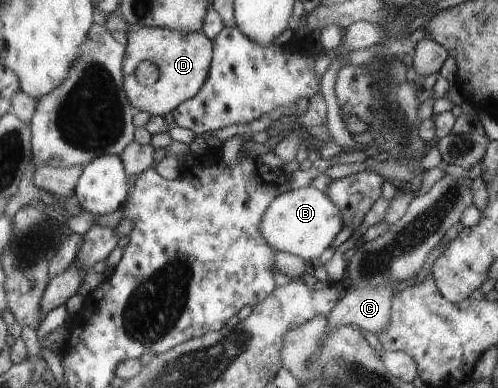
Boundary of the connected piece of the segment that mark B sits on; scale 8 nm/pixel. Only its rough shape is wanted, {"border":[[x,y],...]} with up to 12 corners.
{"border":[[312,186],[271,203],[260,223],[278,252],[315,261],[344,228]]}

